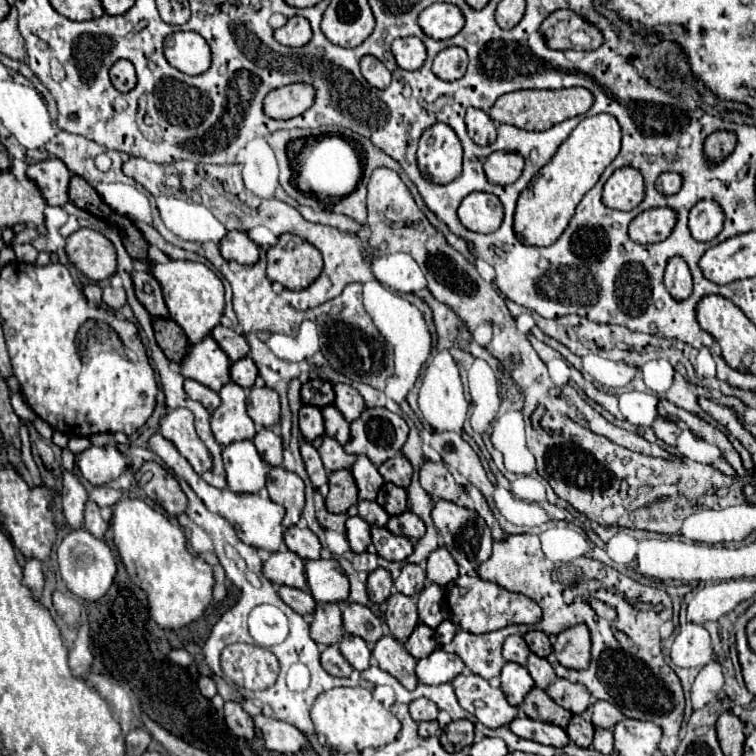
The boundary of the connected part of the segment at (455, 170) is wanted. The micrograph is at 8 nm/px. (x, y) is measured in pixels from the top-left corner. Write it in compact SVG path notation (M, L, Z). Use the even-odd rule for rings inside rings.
M446 123L428 127L418 145L418 167L434 183L450 183L462 173L462 143Z

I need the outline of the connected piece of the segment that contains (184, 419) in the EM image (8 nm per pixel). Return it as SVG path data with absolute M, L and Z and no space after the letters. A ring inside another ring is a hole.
M172 409L160 421L160 433L170 439L198 475L212 469L212 455L194 431L194 415L188 409Z

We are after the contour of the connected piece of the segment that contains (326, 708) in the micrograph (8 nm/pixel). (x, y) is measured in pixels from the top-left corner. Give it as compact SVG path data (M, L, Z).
M336 687L322 693L316 699L310 715L316 725L318 737L326 741L328 747L344 753L388 745L396 739L400 731L400 721L388 709L384 709L382 703L378 703L364 687Z

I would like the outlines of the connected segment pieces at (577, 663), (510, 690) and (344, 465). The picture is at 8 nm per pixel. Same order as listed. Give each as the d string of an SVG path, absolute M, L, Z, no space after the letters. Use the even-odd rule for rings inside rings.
M576 625L558 635L554 643L558 661L568 669L586 669L590 663L590 633L586 625Z
M506 663L502 669L502 691L510 705L520 705L524 695L534 687L534 679L530 677L528 669L518 663Z
M324 437L322 447L318 449L322 463L328 471L338 471L338 469L350 469L356 461L356 455L350 455L344 451L344 447L334 439L334 437Z

